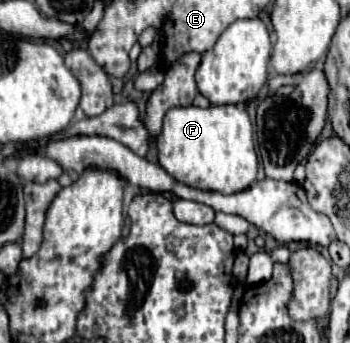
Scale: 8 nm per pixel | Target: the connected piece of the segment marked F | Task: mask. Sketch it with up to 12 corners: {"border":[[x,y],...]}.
{"border":[[237,105],[175,107],[159,165],[219,193],[257,177],[253,125]]}

